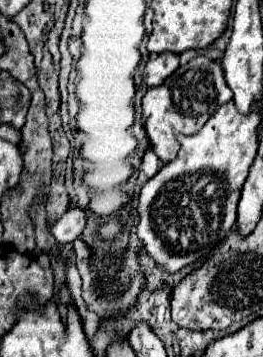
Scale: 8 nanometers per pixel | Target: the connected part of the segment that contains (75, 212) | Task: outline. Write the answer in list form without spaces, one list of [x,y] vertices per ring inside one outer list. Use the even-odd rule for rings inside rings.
[[[73,206],[67,210],[67,214],[63,214],[55,226],[51,228],[51,234],[55,236],[57,242],[69,242],[73,244],[75,238],[79,238],[83,234],[87,226],[87,210]]]

